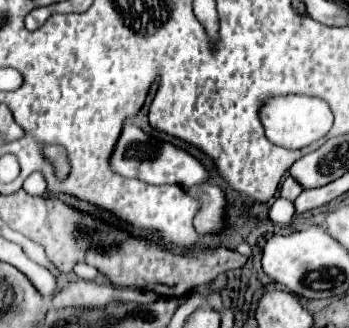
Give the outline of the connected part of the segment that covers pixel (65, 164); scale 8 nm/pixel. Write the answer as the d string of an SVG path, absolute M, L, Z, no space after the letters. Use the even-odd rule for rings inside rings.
M43 147L45 158L54 166L56 172L70 172L70 164L67 159L67 152L63 147Z

